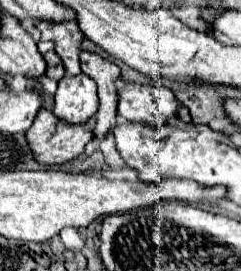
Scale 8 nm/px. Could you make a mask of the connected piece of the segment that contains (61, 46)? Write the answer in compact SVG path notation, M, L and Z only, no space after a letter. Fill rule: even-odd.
M33 20L34 26L41 30L43 40L51 40L55 44L55 52L61 56L67 74L80 74L81 67L79 56L81 42L84 38L79 30L77 22L63 22L63 24L51 24L51 22L39 22Z

